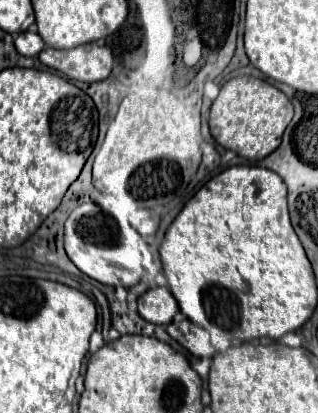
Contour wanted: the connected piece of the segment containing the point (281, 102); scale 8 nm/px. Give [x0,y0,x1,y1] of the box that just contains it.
[209,76,293,160]

